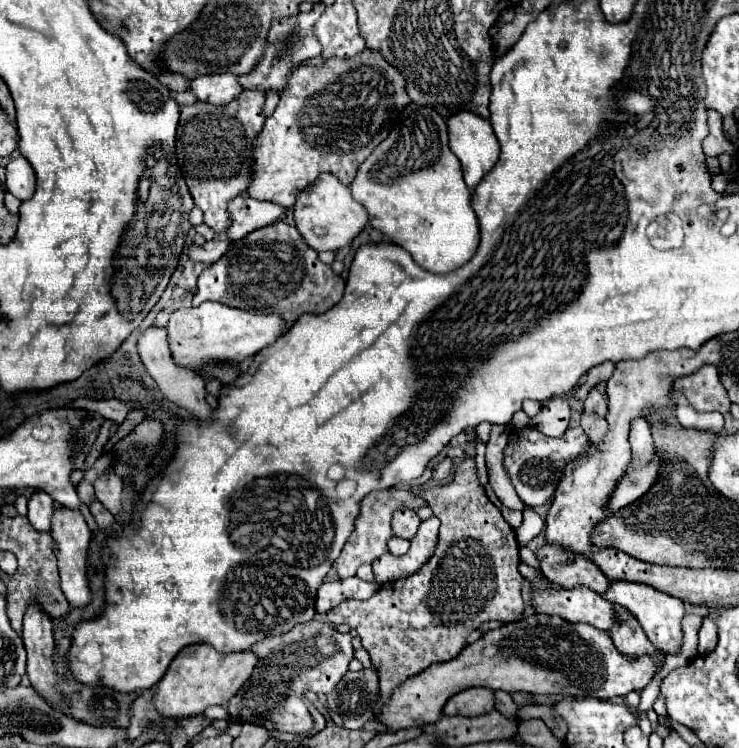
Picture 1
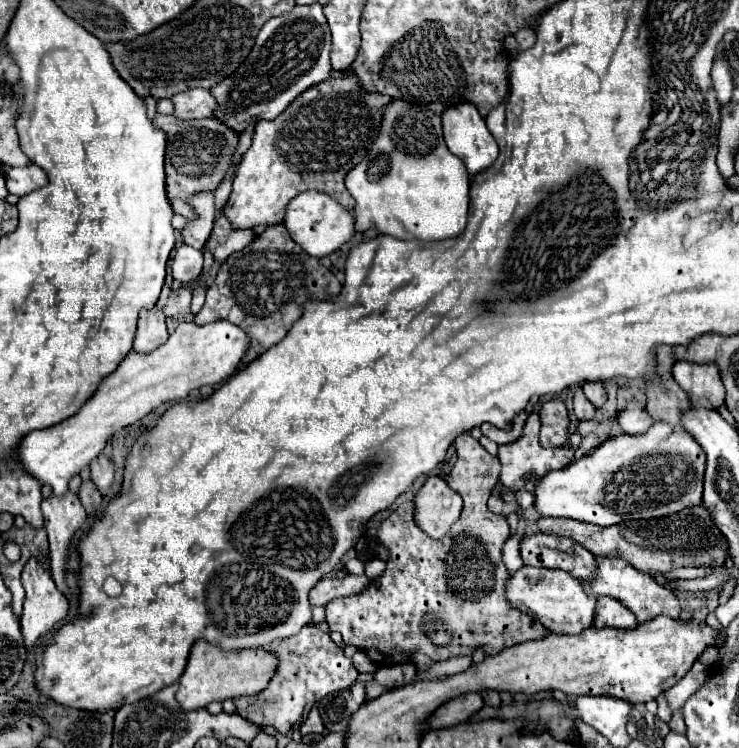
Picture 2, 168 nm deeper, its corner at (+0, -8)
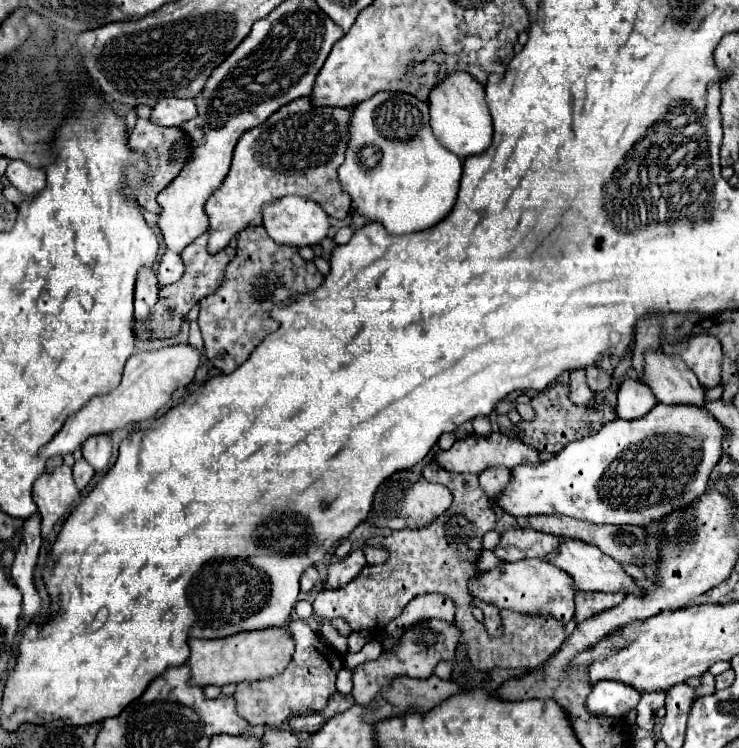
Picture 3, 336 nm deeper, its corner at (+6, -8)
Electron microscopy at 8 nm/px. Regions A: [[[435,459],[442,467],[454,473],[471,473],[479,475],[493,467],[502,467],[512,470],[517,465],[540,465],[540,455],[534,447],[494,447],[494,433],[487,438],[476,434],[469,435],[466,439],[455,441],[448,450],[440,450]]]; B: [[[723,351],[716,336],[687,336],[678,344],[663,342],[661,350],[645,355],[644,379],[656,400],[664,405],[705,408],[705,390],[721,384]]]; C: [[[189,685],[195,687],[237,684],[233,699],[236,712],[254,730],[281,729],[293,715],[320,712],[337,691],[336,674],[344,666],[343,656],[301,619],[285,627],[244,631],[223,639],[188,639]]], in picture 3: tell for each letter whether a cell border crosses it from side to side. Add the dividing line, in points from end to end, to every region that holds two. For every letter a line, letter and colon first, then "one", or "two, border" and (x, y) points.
A: one
B: two, border (661, 350), (670, 357), (679, 358), (705, 389)
C: two, border (287, 626), (286, 630), (291, 636), (294, 650), (283, 670), (276, 676), (237, 684)

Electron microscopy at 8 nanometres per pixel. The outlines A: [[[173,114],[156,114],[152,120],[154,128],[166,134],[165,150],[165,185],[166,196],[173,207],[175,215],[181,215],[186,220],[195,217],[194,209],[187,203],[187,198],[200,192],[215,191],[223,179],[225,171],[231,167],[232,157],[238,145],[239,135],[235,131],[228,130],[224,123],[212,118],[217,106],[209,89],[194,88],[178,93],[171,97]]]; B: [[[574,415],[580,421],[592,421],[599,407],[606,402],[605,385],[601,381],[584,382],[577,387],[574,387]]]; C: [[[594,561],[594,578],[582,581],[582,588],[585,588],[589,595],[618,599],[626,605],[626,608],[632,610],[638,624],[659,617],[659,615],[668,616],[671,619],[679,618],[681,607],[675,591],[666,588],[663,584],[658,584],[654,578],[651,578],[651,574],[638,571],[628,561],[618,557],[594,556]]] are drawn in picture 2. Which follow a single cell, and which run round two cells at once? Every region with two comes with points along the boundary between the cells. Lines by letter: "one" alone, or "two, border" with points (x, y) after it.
A: two, border (173, 113), (175, 117), (180, 119), (210, 116)
B: two, border (580, 385), (585, 396), (597, 407)
C: one

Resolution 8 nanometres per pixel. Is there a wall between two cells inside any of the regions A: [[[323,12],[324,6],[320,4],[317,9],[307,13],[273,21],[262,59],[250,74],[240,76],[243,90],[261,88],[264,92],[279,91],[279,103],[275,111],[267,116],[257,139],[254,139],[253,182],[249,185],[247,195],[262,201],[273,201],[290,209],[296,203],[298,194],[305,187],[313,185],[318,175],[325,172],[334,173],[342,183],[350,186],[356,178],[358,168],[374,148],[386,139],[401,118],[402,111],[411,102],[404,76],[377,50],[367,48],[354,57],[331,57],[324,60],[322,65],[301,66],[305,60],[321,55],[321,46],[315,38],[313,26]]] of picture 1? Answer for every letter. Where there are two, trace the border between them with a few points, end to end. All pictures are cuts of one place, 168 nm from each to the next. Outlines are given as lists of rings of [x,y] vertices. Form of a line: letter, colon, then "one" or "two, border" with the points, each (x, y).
A: two, border (300, 65), (286, 77), (285, 85), (279, 92)

